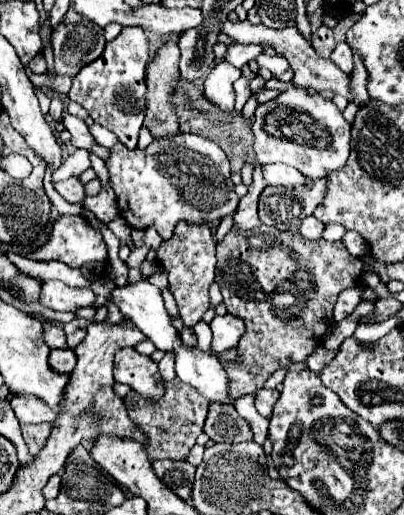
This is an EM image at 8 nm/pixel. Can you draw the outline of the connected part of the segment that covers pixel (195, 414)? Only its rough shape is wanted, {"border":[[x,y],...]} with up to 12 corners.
{"border":[[179,378],[125,396],[149,460],[187,460],[209,402]]}

